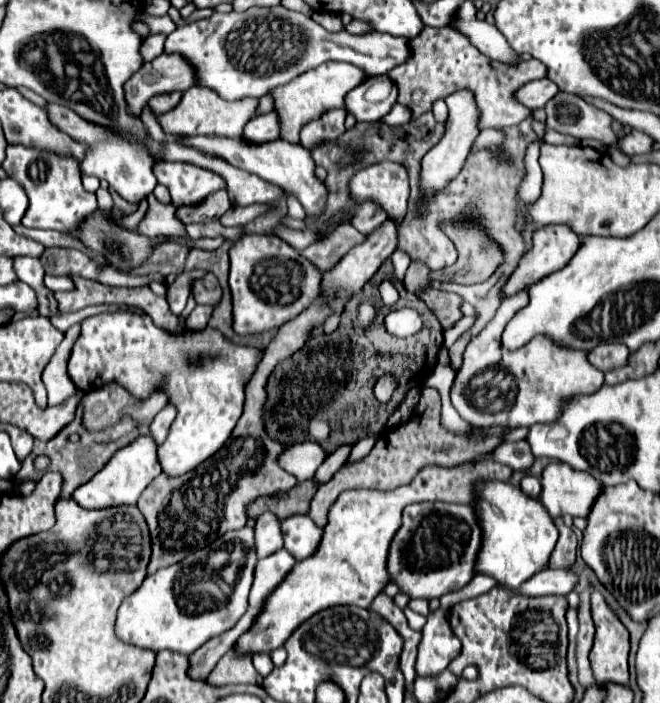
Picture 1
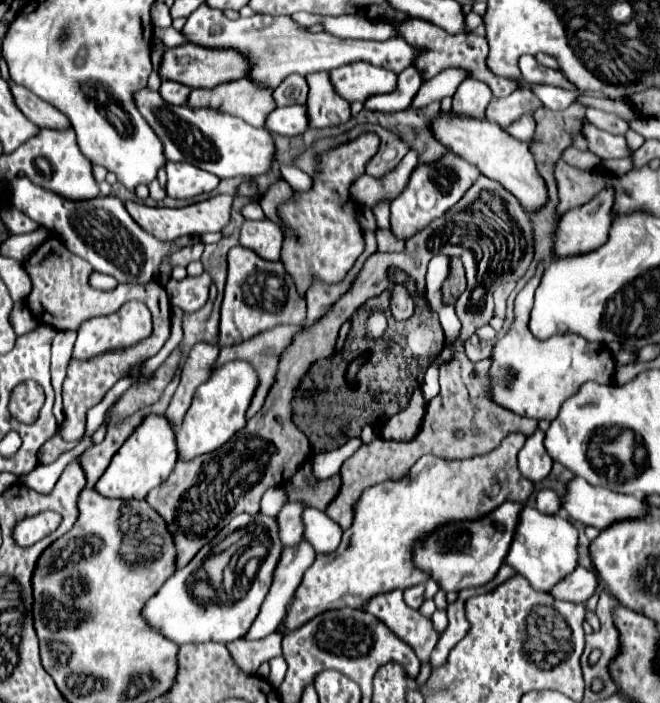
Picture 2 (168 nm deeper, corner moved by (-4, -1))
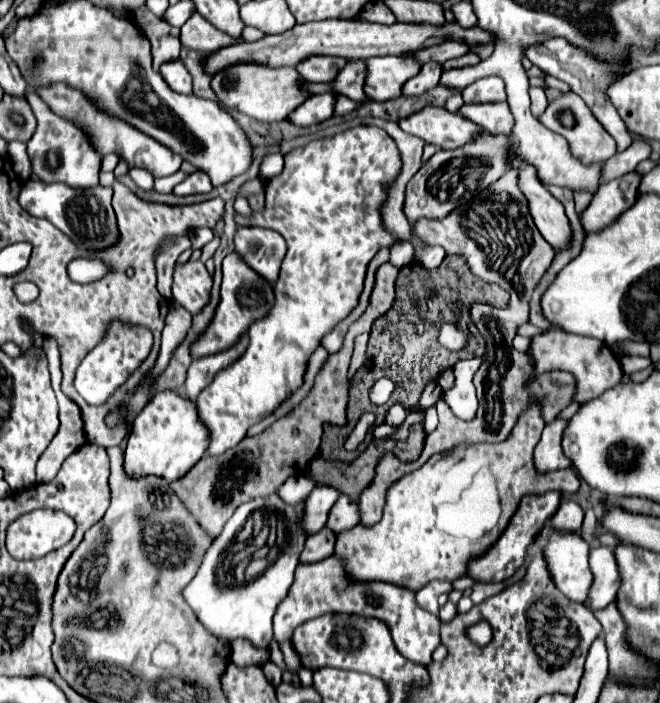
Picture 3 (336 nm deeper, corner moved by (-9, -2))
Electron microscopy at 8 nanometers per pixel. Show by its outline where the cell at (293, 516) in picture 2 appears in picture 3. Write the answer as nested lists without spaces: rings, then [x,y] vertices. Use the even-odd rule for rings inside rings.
[[[317,486],[309,498],[305,500],[305,518],[303,518],[303,528],[307,534],[319,532],[325,526],[325,520],[329,518],[329,508],[337,502],[341,492],[337,492],[331,486]]]

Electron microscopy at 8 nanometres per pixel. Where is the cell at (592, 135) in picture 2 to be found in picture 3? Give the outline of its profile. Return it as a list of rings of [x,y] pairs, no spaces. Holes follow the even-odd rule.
[[[563,92],[563,94],[557,96],[555,100],[551,100],[549,106],[547,106],[547,110],[541,114],[539,122],[541,122],[545,128],[549,128],[549,130],[553,130],[553,132],[557,132],[557,134],[561,134],[561,136],[565,136],[567,142],[569,142],[569,146],[571,146],[571,152],[573,152],[577,158],[581,158],[585,164],[605,162],[605,160],[609,160],[609,158],[615,154],[615,140],[613,140],[613,136],[603,128],[603,124],[597,122],[597,118],[593,116],[593,112],[589,112],[589,106],[587,106],[575,92]],[[561,110],[571,110],[571,112],[573,112],[575,124],[573,124],[571,128],[567,128],[567,126],[561,124],[561,120],[559,120],[559,112],[561,112]]]

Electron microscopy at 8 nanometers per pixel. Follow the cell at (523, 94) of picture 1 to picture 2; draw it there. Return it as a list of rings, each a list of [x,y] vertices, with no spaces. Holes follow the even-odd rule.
[[[520,87],[504,99],[492,99],[486,109],[486,119],[496,121],[500,127],[510,125],[520,119],[524,111],[536,111],[542,107],[542,101],[532,93],[530,87]]]

